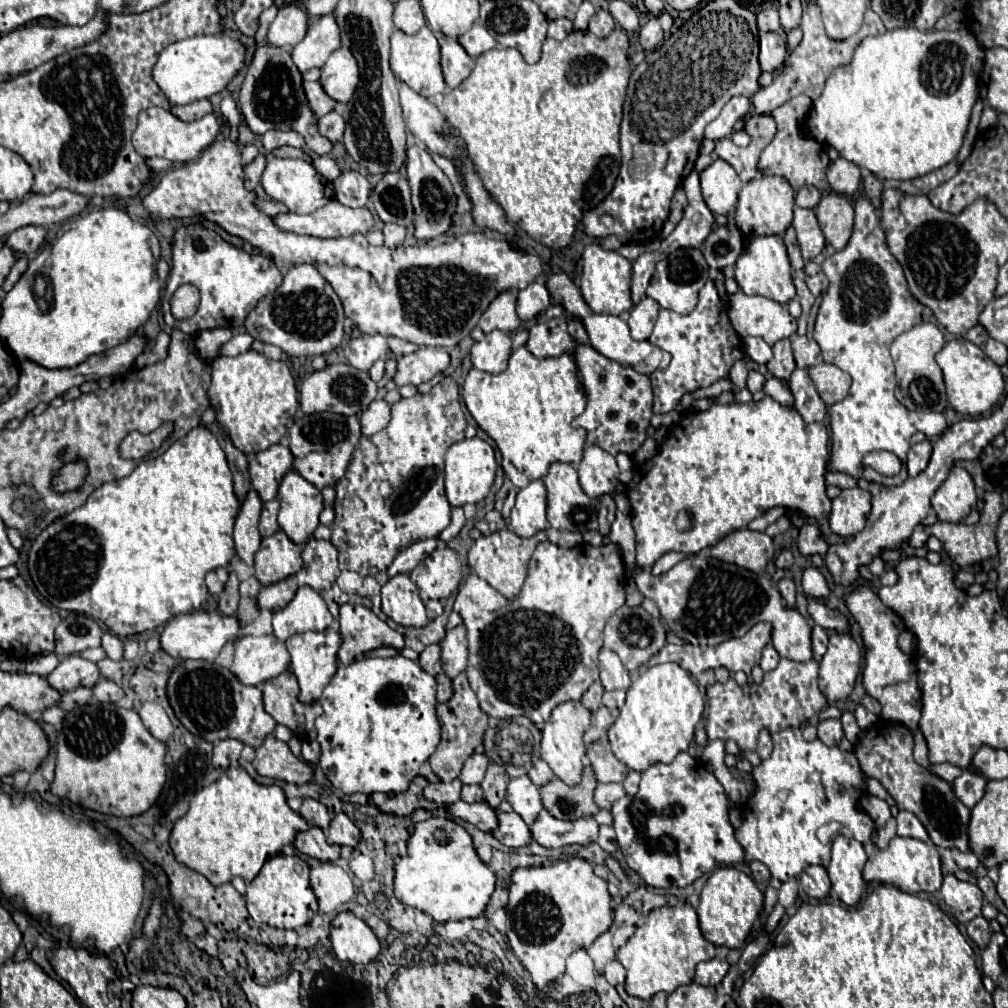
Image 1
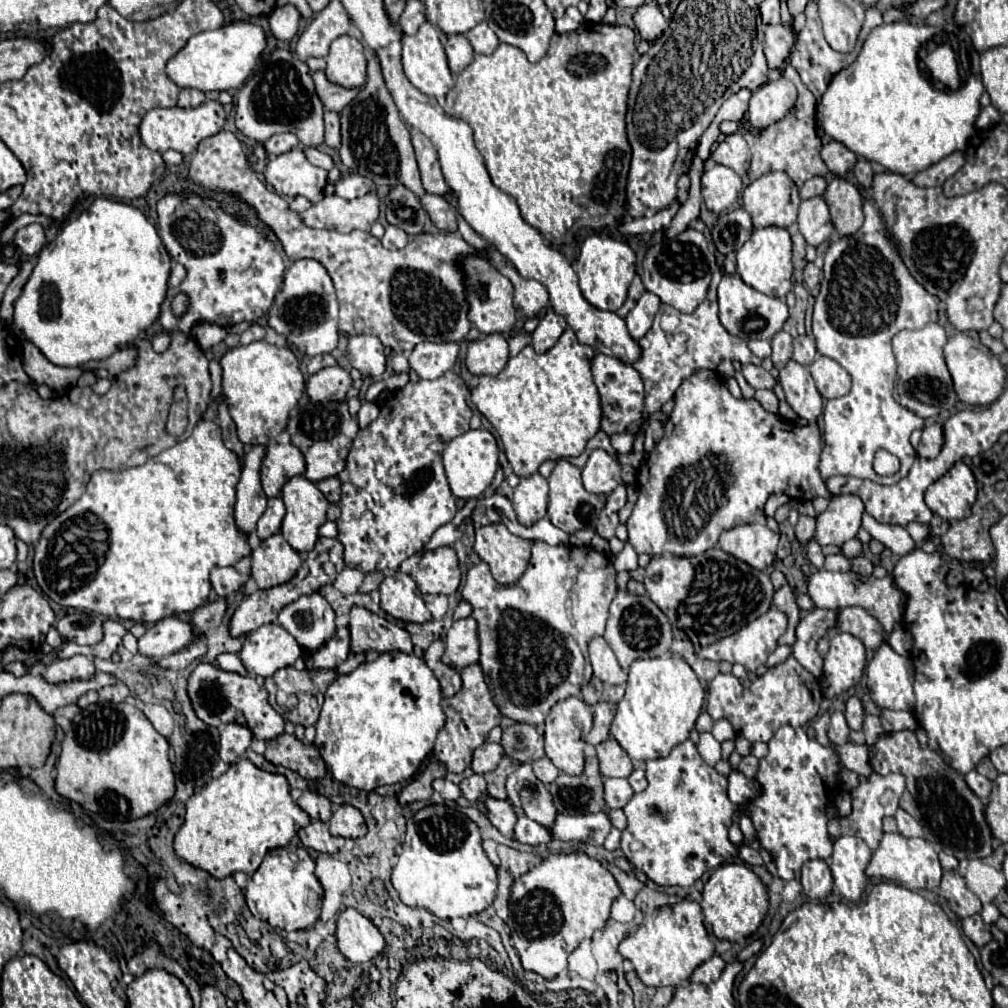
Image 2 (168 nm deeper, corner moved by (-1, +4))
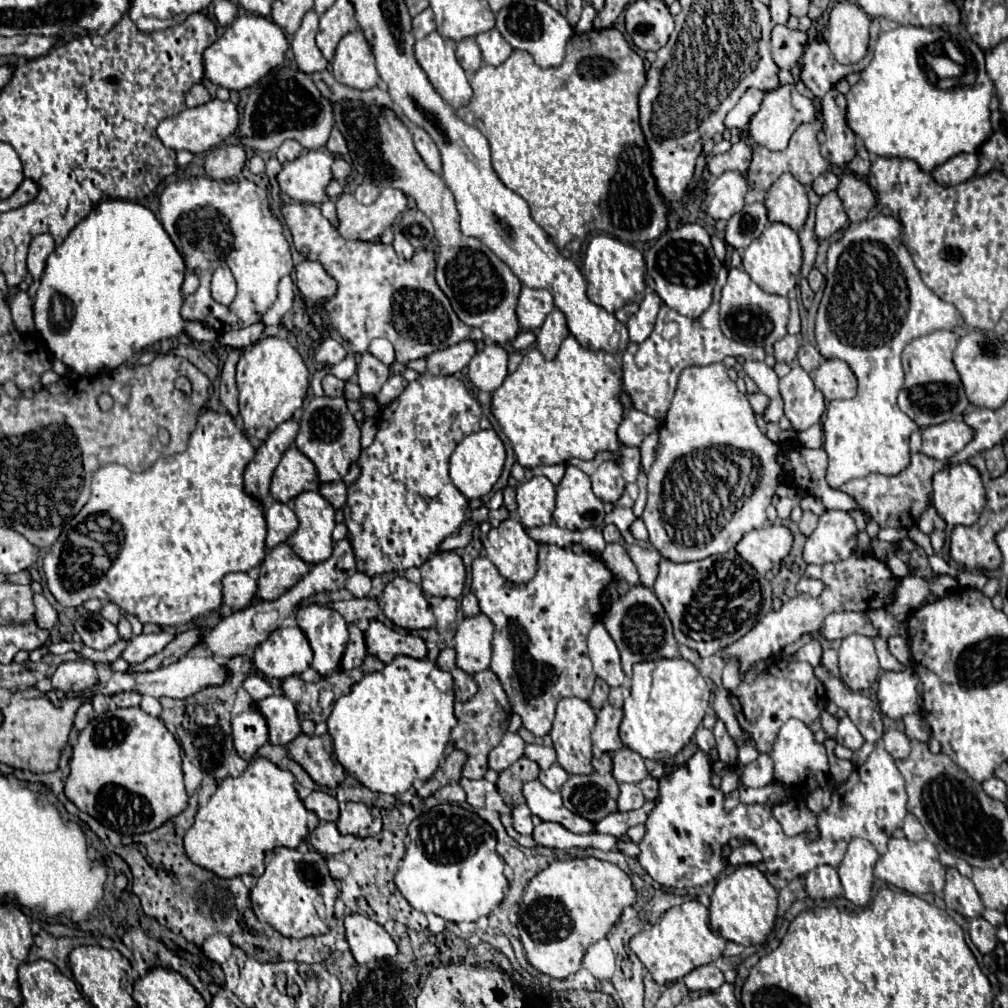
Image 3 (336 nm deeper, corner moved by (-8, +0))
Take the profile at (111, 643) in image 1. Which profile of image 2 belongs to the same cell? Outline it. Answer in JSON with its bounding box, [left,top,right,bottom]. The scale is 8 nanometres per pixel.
[94,620,126,658]

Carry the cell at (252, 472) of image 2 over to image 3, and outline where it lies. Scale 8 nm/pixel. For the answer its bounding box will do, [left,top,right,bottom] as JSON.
[245,418,299,502]

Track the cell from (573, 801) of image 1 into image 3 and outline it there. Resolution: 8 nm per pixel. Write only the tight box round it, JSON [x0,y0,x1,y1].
[561,752,619,820]

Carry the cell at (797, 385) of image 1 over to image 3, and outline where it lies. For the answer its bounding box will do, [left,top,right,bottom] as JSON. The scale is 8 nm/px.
[779,364,825,432]

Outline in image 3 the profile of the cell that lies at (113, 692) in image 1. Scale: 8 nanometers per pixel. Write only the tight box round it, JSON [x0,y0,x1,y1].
[111,692,141,708]

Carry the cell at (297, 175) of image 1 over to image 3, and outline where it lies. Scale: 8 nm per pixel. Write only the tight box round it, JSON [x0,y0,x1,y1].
[277,150,333,204]

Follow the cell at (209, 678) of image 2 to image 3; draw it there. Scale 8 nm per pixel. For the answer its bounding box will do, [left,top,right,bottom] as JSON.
[257,696,301,746]

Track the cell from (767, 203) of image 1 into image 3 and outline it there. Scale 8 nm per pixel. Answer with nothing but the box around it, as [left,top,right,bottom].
[765,174,809,232]

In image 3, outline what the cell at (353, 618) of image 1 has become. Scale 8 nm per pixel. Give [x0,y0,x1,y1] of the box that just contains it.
[365,620,427,664]

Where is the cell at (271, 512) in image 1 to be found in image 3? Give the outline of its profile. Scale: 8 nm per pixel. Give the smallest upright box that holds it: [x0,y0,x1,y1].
[265,502,297,550]

